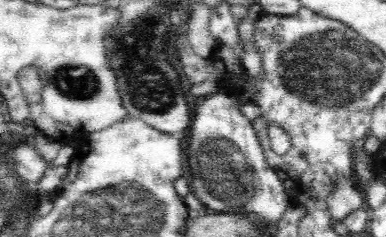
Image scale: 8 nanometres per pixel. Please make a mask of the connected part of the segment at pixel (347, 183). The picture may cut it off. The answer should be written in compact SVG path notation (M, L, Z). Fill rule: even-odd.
M340 180L336 184L337 190L329 197L328 209L335 220L346 220L350 214L365 208L365 198L362 190L357 186L357 180Z

